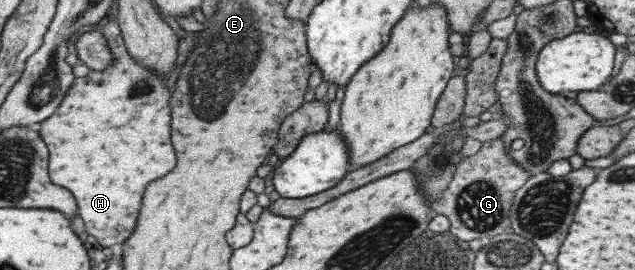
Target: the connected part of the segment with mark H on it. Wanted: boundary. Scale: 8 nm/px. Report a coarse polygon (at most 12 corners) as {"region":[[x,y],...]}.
{"region":[[127,50],[37,125],[50,179],[124,243],[176,165],[171,93]]}

